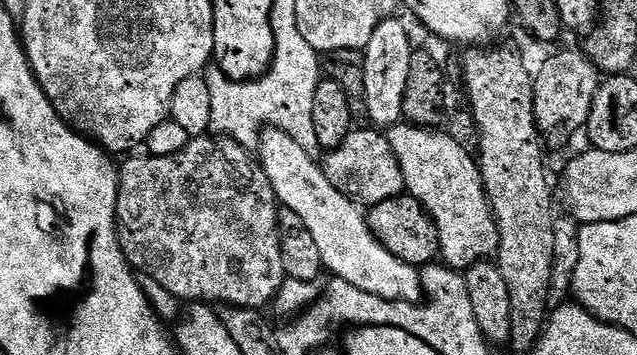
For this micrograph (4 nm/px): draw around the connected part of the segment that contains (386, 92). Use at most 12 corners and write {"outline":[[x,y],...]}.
{"outline":[[398,17],[364,48],[367,120],[403,122],[415,48]]}

